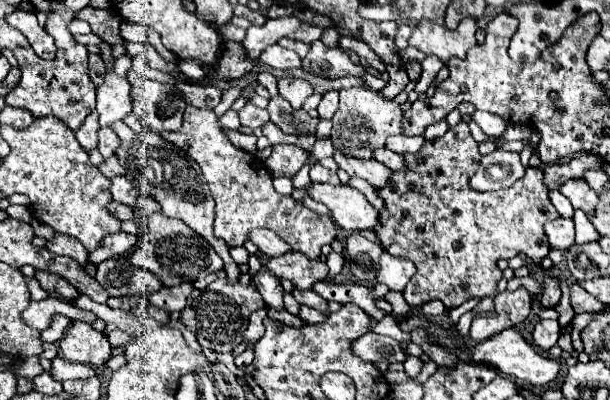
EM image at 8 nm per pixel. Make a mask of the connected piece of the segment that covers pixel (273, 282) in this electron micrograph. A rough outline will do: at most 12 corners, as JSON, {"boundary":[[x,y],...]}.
{"boundary":[[262,267],[252,277],[268,307],[284,309],[280,279]]}

